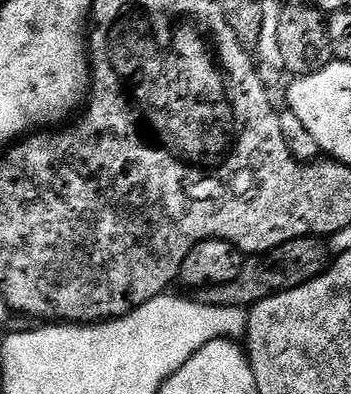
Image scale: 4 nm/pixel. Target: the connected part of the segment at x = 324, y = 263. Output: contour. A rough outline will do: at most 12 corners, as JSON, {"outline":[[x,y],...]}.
{"outline":[[317,236],[254,254],[238,278],[197,289],[208,306],[254,307],[328,267]]}

